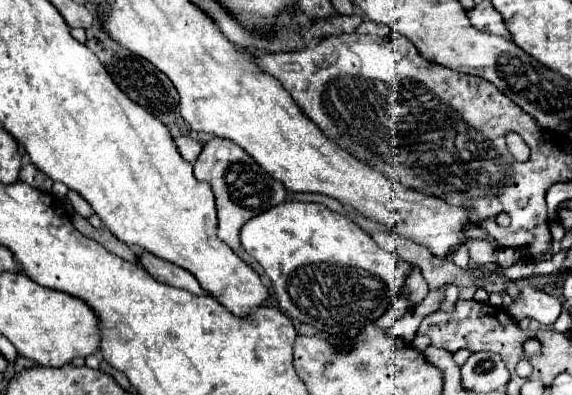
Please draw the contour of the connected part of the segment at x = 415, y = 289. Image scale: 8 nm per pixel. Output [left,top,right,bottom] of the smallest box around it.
[407,267,429,307]

